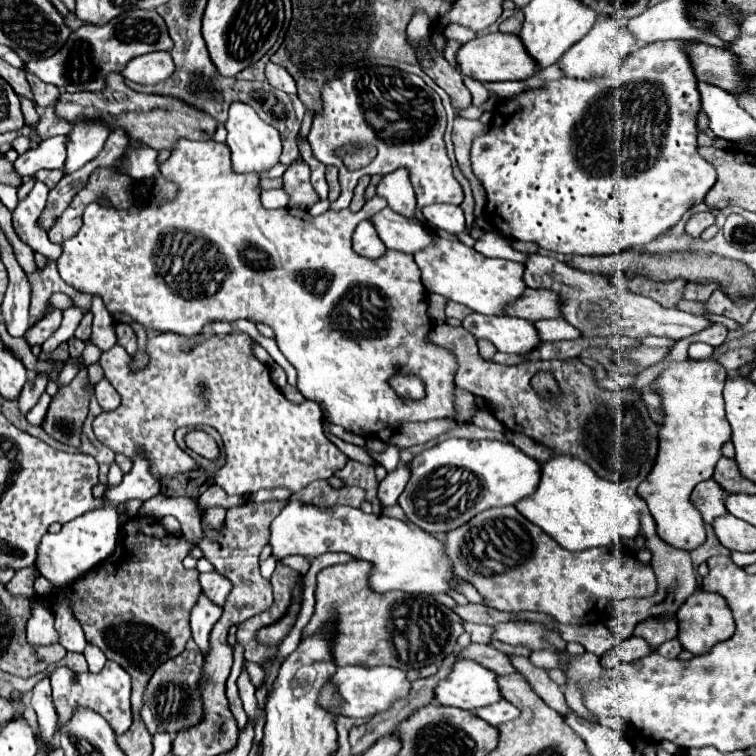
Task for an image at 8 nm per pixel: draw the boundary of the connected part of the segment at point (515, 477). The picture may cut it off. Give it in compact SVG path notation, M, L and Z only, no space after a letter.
M448 438L422 454L414 456L408 462L408 468L412 468L412 476L404 488L404 492L398 498L398 504L406 512L406 518L430 534L444 534L450 532L462 524L466 524L476 514L494 508L494 506L508 506L516 504L518 500L534 494L536 484L540 480L540 464L526 456L522 450L508 442L500 440L460 440L460 438Z

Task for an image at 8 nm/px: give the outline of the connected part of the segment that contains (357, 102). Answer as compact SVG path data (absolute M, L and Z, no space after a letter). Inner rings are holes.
M368 66L360 70L348 70L338 78L332 78L322 88L322 110L314 116L308 140L312 144L314 156L322 164L332 164L338 168L342 196L332 202L332 210L344 210L350 206L354 196L354 186L364 174L382 174L396 168L406 168L418 198L418 206L434 202L460 204L464 200L462 188L452 176L452 166L446 156L444 146L446 112L440 96L426 86L426 82L410 72L402 72L388 66ZM344 144L374 144L378 156L366 168L358 172L348 172L334 150Z

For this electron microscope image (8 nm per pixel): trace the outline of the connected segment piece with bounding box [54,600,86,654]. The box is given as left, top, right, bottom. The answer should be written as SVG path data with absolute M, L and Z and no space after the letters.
M68 600L58 602L54 616L56 616L56 632L60 632L60 644L68 652L80 652L82 654L86 648L86 638L84 638L84 632L80 628L78 620L70 612Z

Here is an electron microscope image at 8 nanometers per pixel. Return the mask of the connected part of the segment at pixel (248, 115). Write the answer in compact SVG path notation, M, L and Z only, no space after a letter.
M234 102L230 106L230 116L224 122L228 130L228 146L232 150L232 166L236 172L258 172L264 174L268 168L278 164L278 158L282 154L282 142L278 136L278 130L264 120L244 102Z

